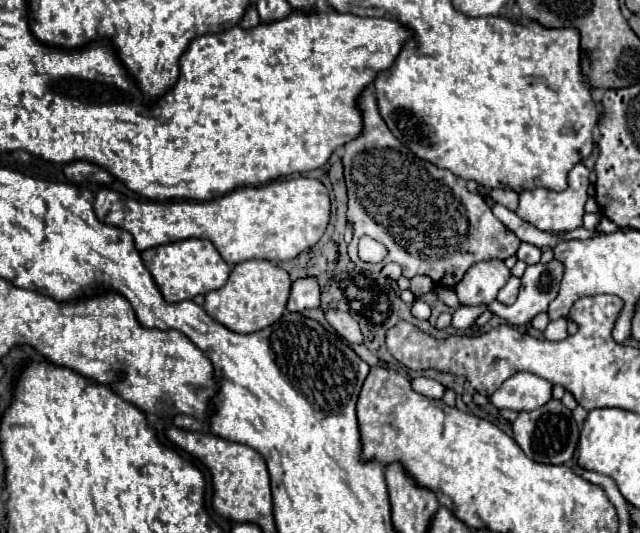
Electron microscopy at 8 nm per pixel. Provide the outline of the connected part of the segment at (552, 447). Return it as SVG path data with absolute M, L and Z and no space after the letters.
M551 399L535 411L519 413L519 417L513 421L513 439L529 459L545 465L563 465L573 459L579 441L579 427L573 419L573 413L561 401Z

